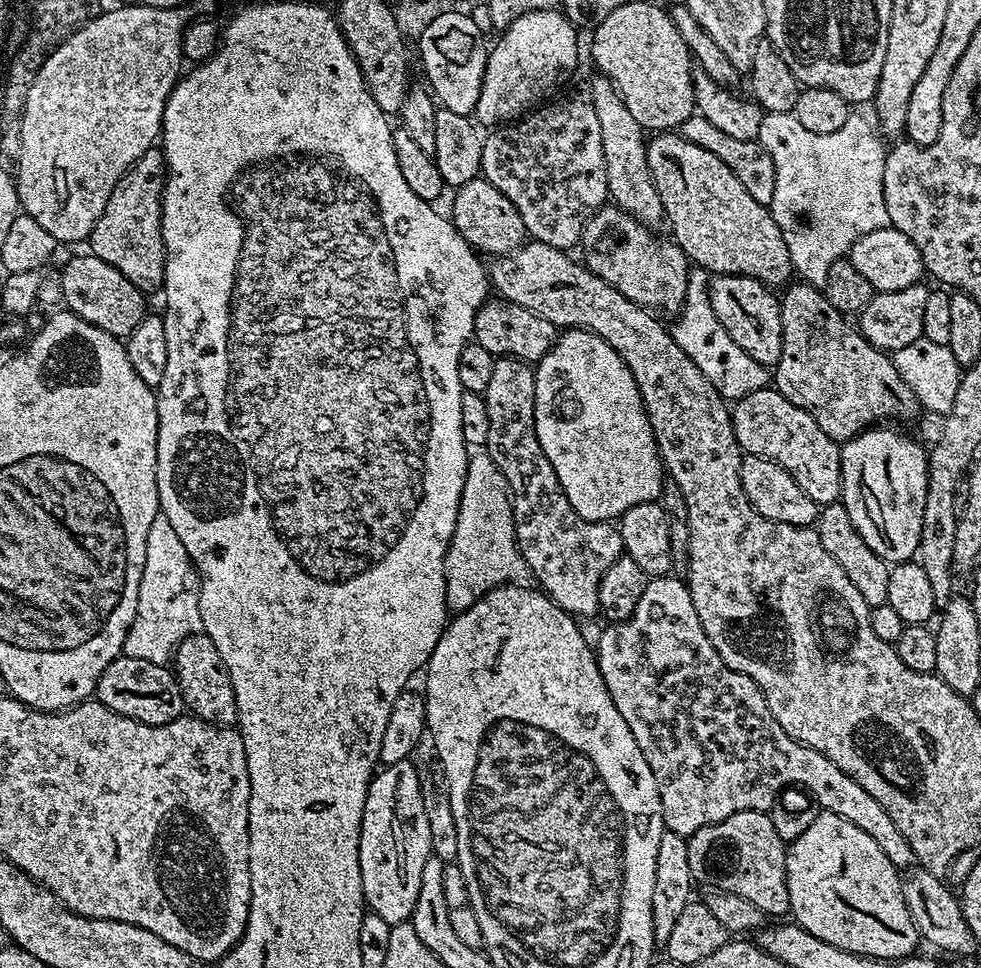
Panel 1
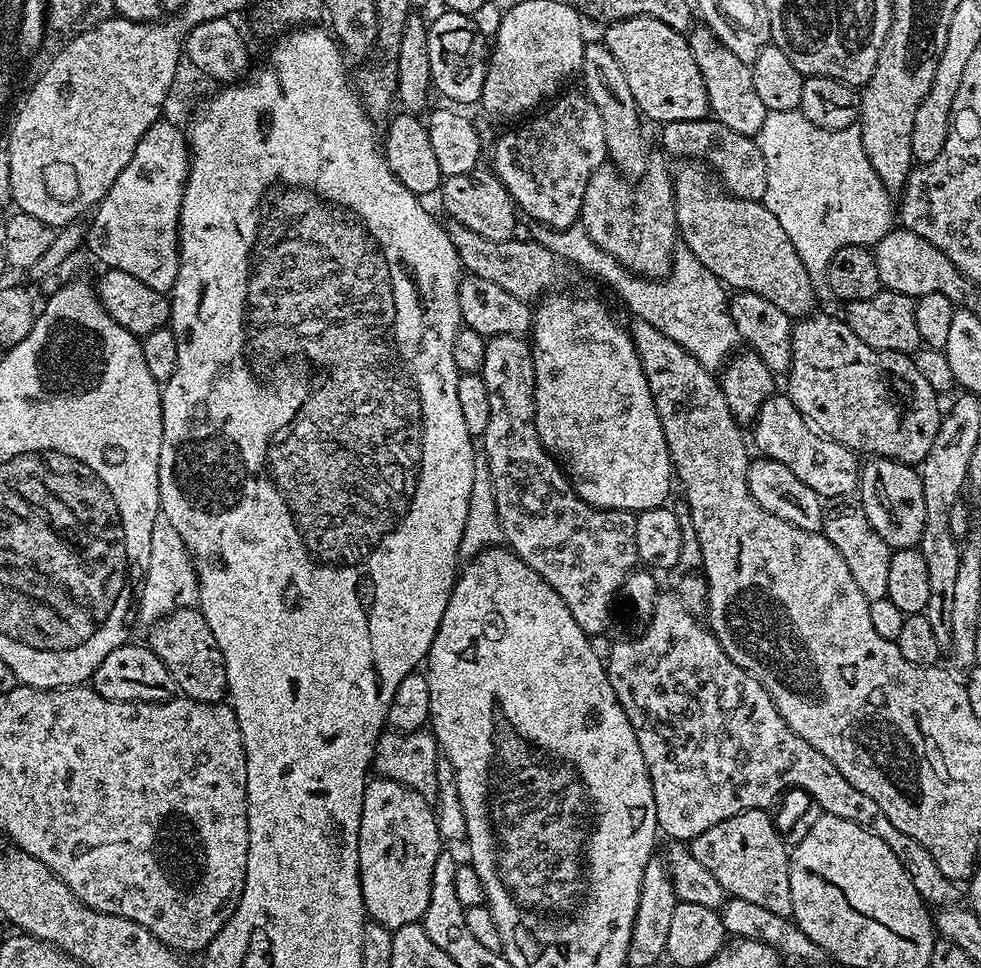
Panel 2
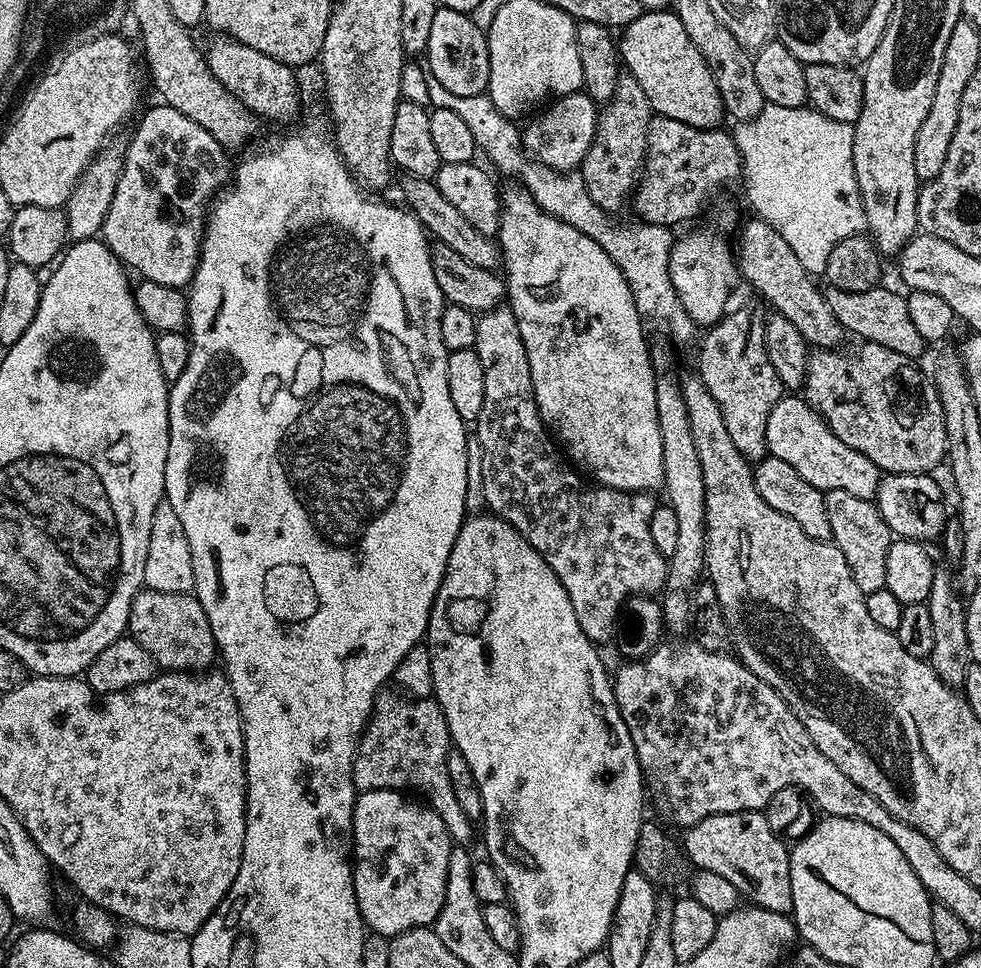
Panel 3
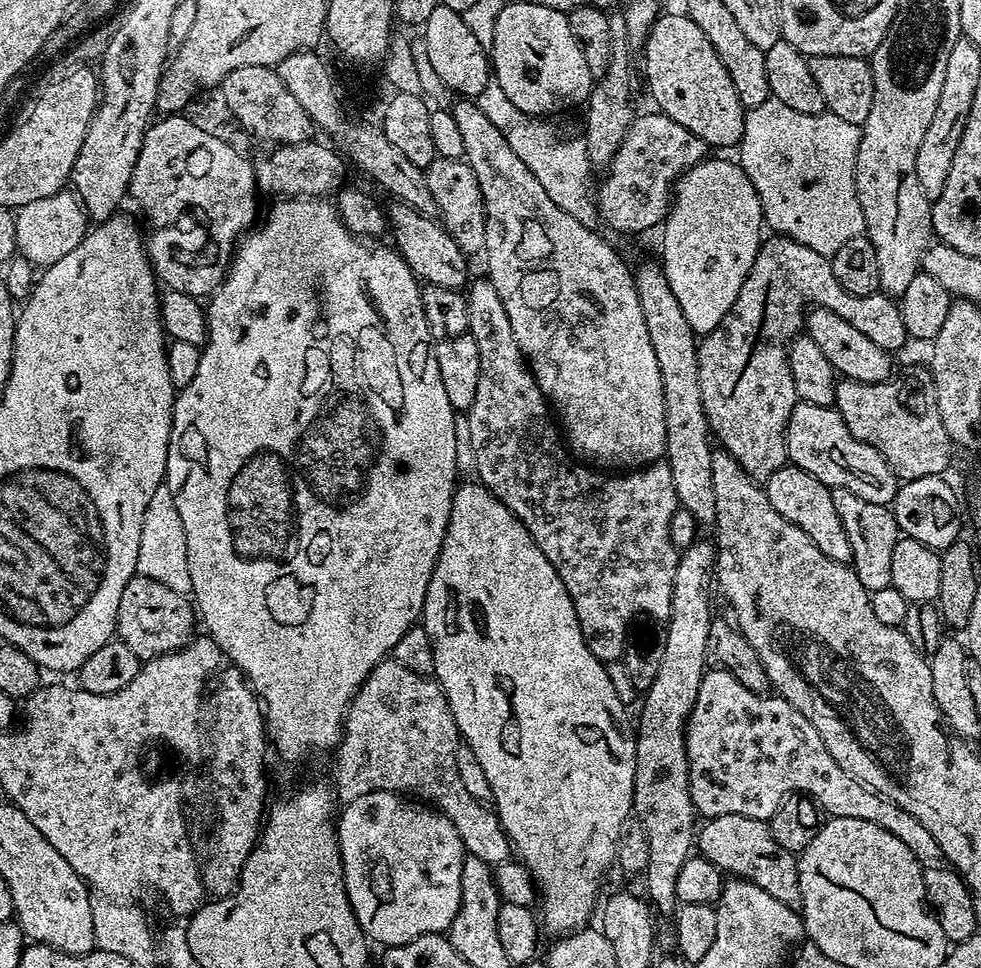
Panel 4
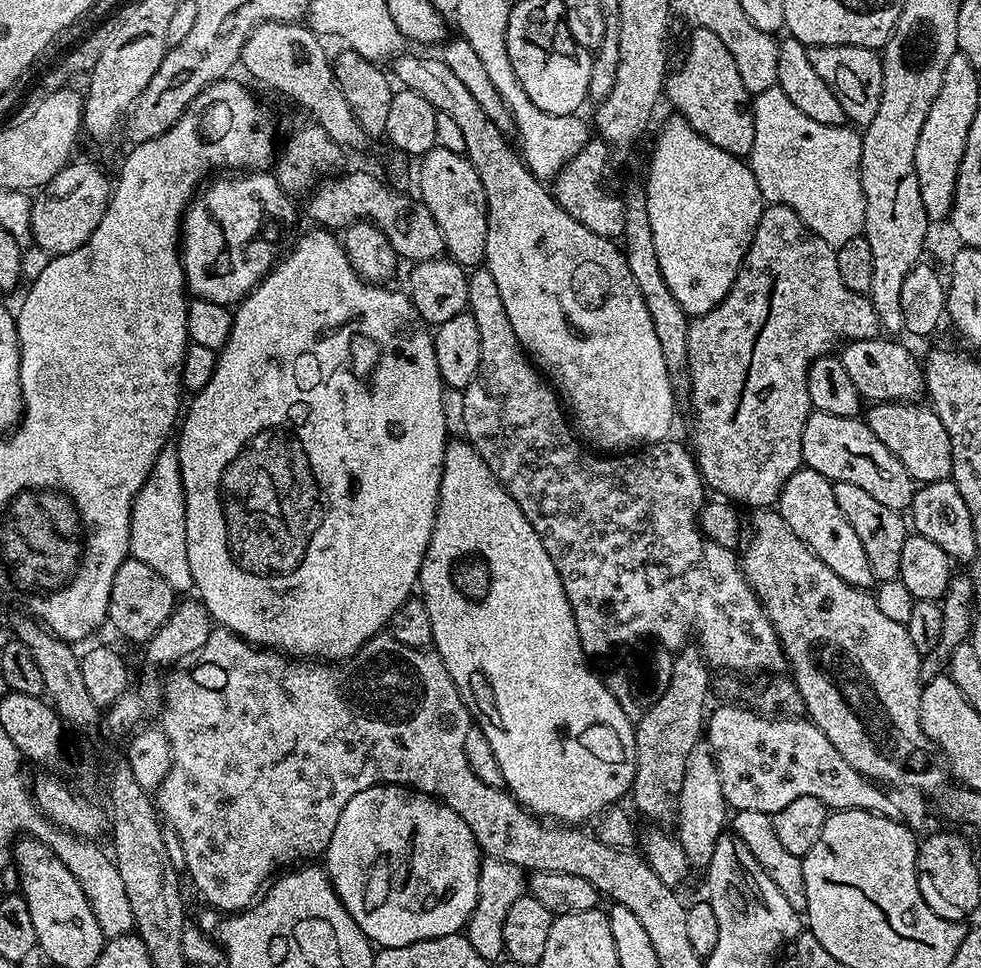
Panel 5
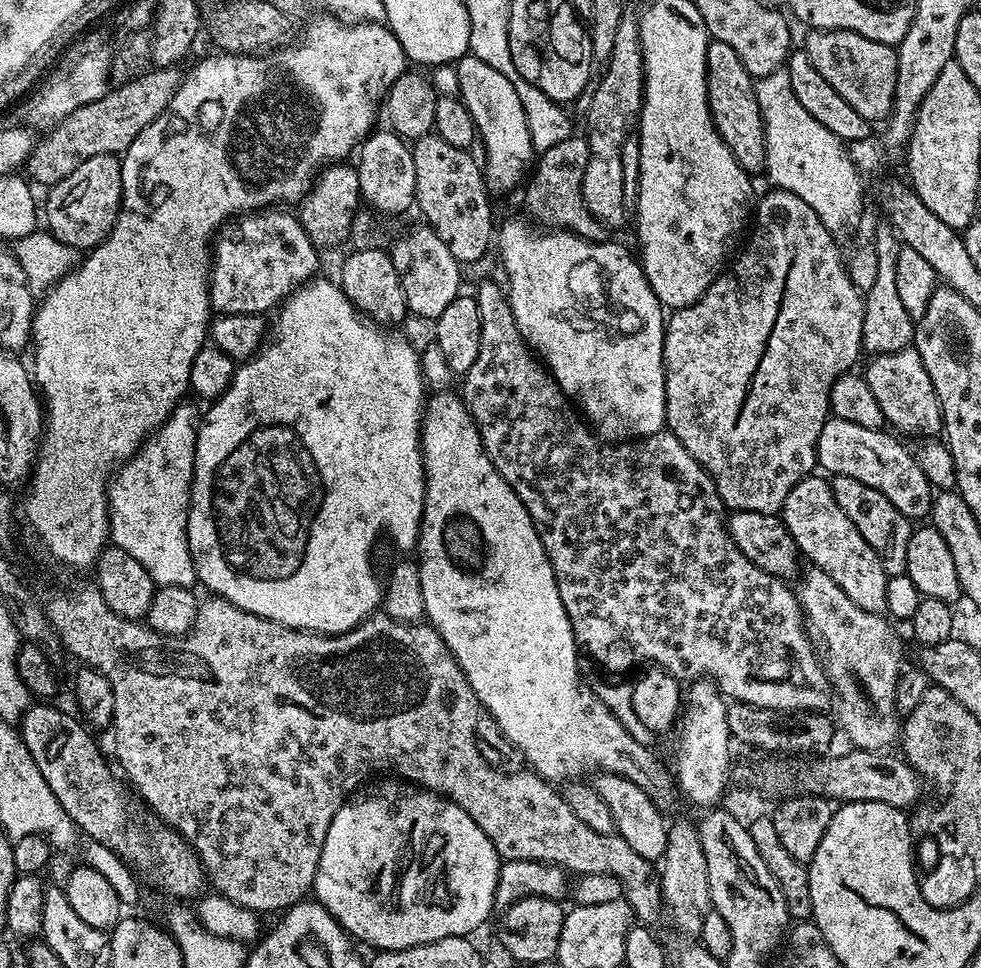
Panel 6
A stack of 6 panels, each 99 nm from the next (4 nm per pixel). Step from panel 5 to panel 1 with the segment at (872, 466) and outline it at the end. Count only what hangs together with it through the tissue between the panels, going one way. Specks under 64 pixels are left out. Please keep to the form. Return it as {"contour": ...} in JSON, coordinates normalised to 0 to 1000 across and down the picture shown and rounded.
{"contour":[[[790,400],[769,403],[769,407],[760,407],[760,411],[749,414],[745,423],[748,452],[752,457],[755,468],[765,471],[776,471],[801,486],[818,507],[830,514],[834,523],[851,521],[857,515],[858,481],[856,480],[857,460],[848,455],[809,415],[805,415]]]}

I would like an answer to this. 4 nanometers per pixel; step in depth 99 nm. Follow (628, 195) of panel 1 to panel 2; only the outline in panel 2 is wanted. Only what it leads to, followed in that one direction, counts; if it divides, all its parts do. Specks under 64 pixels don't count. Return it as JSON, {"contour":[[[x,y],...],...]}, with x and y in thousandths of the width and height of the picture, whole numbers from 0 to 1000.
{"contour":[[[614,43],[596,44],[589,79],[590,82],[595,82],[595,98],[601,101],[601,105],[606,105],[606,110],[610,110],[610,119],[613,120],[614,130],[618,134],[619,164],[640,186],[652,186],[661,175],[663,155],[660,155],[655,143],[652,142],[654,117],[646,105],[646,97],[642,97],[638,75],[635,74],[630,60],[626,60],[626,56],[622,56],[622,52]]]}

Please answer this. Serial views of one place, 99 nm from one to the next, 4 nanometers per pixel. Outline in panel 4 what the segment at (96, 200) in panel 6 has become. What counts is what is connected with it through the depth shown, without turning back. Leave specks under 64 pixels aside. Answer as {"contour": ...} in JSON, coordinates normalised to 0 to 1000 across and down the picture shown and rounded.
{"contour":[[[62,196],[51,200],[51,205],[39,205],[35,209],[27,209],[21,215],[15,216],[16,225],[16,259],[22,265],[25,264],[33,273],[38,273],[38,278],[44,279],[50,277],[55,271],[59,271],[59,267],[67,267],[67,262],[71,262],[71,258],[75,258],[75,254],[80,254],[80,250],[84,250],[84,246],[92,238],[92,228],[89,219],[86,218],[78,205],[76,197]]]}

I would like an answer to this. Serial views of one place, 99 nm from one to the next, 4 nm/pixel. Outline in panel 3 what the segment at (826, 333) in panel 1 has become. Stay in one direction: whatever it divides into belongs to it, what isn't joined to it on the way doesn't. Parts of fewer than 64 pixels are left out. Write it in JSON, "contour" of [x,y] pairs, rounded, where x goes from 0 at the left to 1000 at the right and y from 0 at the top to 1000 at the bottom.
{"contour":[[[884,353],[876,356],[878,360],[874,364],[860,364],[861,362],[853,362],[850,360],[837,360],[829,363],[824,369],[824,381],[822,382],[822,390],[820,392],[820,400],[818,408],[823,413],[824,418],[833,426],[833,428],[842,435],[844,443],[854,452],[858,452],[858,457],[862,457],[862,461],[866,461],[871,465],[875,465],[875,469],[883,469],[883,473],[887,473],[887,477],[891,477],[891,481],[895,481],[898,489],[916,490],[919,488],[929,488],[931,490],[950,490],[953,483],[963,478],[966,470],[966,454],[964,452],[964,436],[962,435],[962,425],[960,424],[960,415],[958,408],[954,406],[953,396],[949,392],[946,393],[933,380],[931,373],[927,369],[915,366],[911,362],[903,362],[903,357],[895,357]]]}

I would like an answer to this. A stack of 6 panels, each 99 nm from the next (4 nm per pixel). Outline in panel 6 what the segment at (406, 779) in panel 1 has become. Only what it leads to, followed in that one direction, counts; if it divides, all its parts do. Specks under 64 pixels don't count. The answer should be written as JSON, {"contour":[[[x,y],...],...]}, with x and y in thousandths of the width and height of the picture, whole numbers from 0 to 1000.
{"contour":[[[391,804],[388,810],[376,809],[366,817],[355,823],[351,832],[340,841],[336,849],[336,857],[332,857],[332,870],[328,874],[328,886],[324,895],[324,903],[320,914],[321,929],[338,945],[356,967],[362,969],[368,976],[380,975],[383,981],[406,981],[407,979],[421,979],[427,975],[437,975],[451,969],[460,967],[480,968],[484,959],[489,959],[497,950],[497,945],[503,945],[506,933],[504,924],[508,915],[511,886],[504,878],[499,866],[491,862],[491,853],[471,837],[462,826],[446,818],[429,814],[419,808],[408,804]]]}

